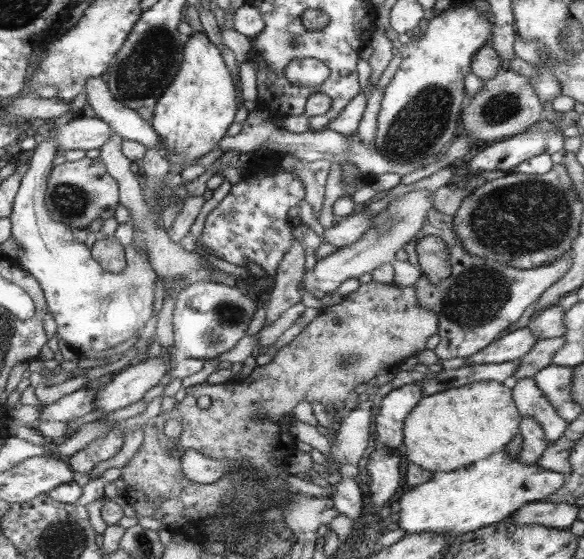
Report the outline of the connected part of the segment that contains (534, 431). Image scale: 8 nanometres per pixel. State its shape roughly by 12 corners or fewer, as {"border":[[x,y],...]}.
{"border":[[525,415],[519,435],[523,437],[519,457],[533,465],[553,444],[541,423]]}

